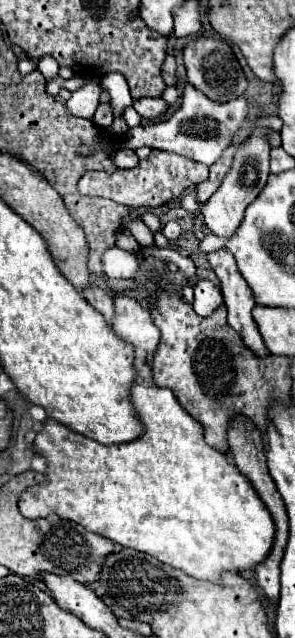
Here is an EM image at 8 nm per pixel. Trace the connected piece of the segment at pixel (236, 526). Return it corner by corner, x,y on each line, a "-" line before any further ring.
134,383
134,387
130,389
130,401
132,401
132,407
144,427
142,435
134,441
128,441
128,443
120,443
120,445
102,445
94,439
88,439
64,425
58,425
58,421
44,421
44,427
42,431
36,433
36,439
34,439
34,451
36,455
44,457
46,459
46,481
40,483
40,493
34,493
34,489
26,489
20,499
18,499
18,509
24,517
28,519
40,519
40,517
48,517
50,513
56,513
58,517
62,519
70,519
78,525
82,525
84,529
88,531
94,531
106,539
110,539
112,543
116,545
122,545
122,547
130,547
130,549
136,549
136,551
142,551
142,553
148,553
152,557
156,557
160,563
164,565
170,565
174,569
180,569
184,571
186,575
194,577
194,579
202,579
202,581
220,581
220,573
222,571
250,571
258,561
262,561
262,557
266,553
270,553
270,541
274,539
274,523
272,523
272,517
268,513
266,507
262,507
262,501
258,501
258,495
254,493
252,485
246,481
246,477
240,477
238,475
238,469
232,465
232,461
216,451
214,447
210,447
206,441
204,441
204,429
202,425
184,411
184,407
178,403
178,399
174,397
174,393
170,389
160,389
160,387
148,387
148,385
142,385
142,383

